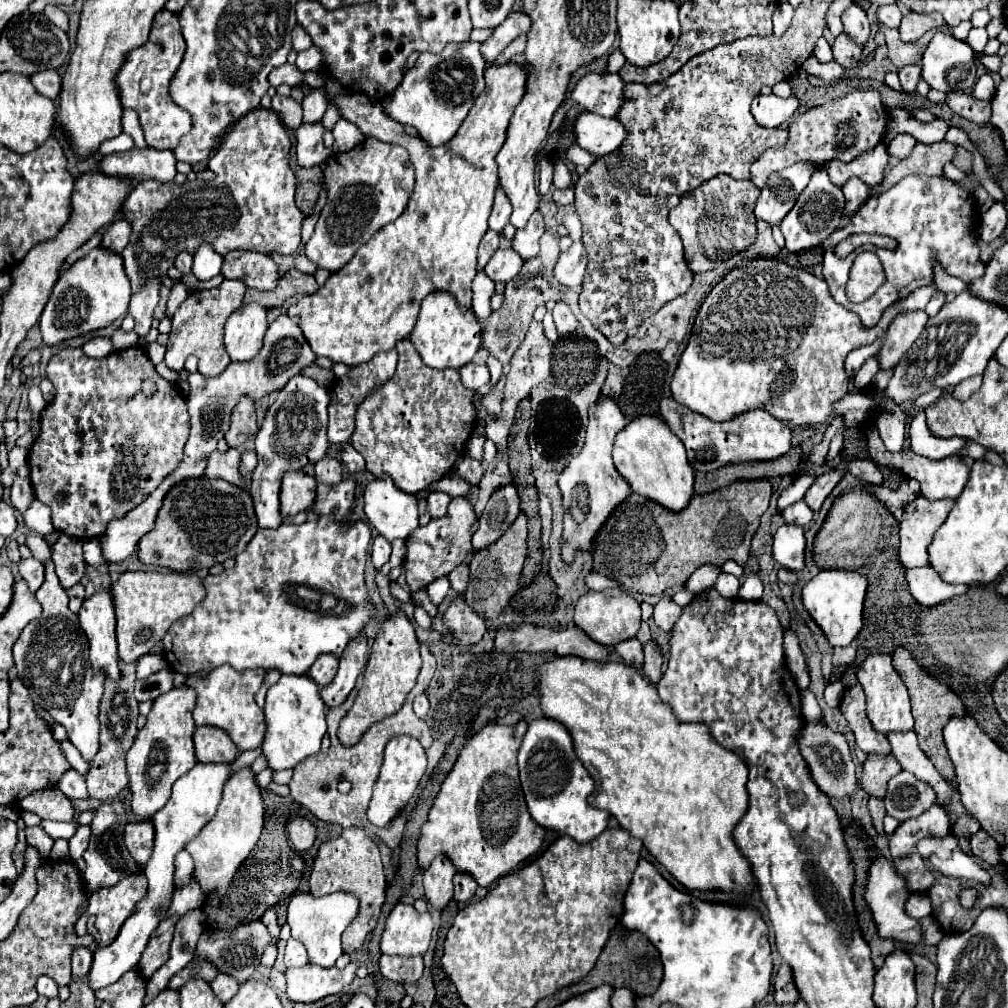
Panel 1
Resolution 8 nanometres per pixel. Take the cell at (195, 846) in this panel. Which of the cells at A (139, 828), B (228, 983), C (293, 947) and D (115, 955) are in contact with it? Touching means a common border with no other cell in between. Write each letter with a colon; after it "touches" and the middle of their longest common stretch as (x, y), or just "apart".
A: apart
B: apart
C: apart
D: touches (211, 818)

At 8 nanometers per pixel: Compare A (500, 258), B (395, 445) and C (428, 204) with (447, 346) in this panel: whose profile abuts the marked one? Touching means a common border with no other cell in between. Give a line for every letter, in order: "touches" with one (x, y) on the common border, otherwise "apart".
A: apart
B: touches (424, 362)
C: touches (429, 294)

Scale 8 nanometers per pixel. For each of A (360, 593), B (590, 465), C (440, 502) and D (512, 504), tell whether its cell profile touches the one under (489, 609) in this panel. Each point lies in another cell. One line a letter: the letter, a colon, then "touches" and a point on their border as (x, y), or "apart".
A: apart
B: apart
C: apart
D: touches (500, 537)

